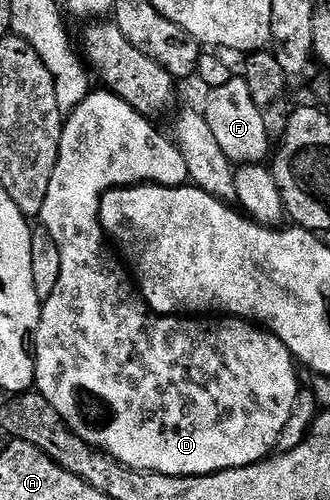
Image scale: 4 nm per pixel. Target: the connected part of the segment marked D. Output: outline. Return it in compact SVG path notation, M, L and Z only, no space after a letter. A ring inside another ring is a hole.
M98 88L89 93L87 98L63 121L60 152L56 160L56 168L52 168L52 181L48 183L48 196L44 199L44 208L40 215L40 226L51 234L52 240L59 246L60 278L52 294L42 302L40 324L37 332L34 333L32 349L36 390L63 418L67 428L76 436L80 436L80 440L84 440L95 450L103 450L104 453L111 454L118 462L131 466L133 470L147 470L173 478L215 474L221 470L239 470L261 462L275 453L281 433L285 430L288 418L292 416L292 406L300 389L299 367L289 348L276 335L255 323L229 316L167 316L154 313L143 300L131 271L124 265L123 259L108 245L108 239L102 230L102 222L98 218L102 195L121 186L143 184L185 186L190 182L188 164L184 164L184 156L178 150L178 143L167 135L166 139L150 122L153 121L147 115L132 108L120 96L111 94L105 88Z

